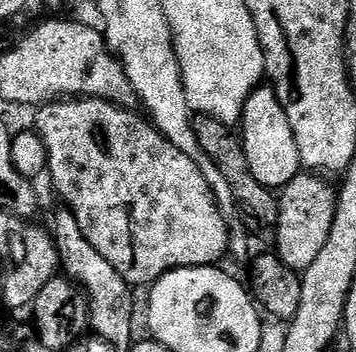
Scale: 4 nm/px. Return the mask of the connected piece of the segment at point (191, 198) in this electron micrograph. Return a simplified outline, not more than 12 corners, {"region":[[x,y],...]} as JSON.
{"region":[[50,101],[35,130],[130,286],[216,265],[231,228],[144,115]]}

